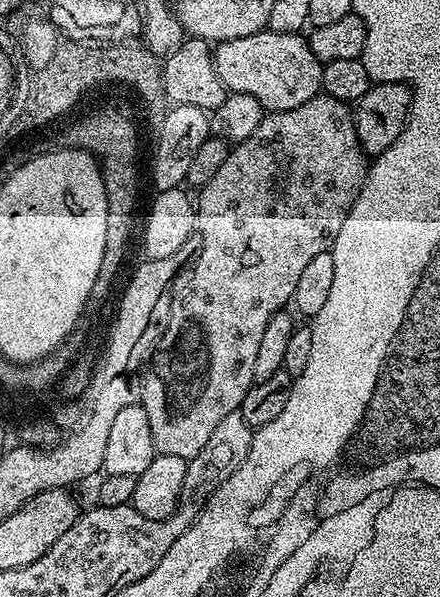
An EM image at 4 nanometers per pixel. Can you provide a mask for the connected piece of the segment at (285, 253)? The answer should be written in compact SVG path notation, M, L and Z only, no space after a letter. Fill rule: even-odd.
M325 93L312 97L312 101L304 101L304 105L296 105L296 109L263 114L260 126L252 132L252 137L231 146L228 161L224 161L224 165L220 165L219 171L213 175L212 181L208 181L208 185L204 185L197 192L196 231L202 237L202 248L189 268L181 271L174 278L174 287L170 290L170 320L154 349L154 354L148 360L148 366L142 377L140 405L144 413L148 413L148 429L152 429L152 441L157 454L180 457L187 461L196 457L196 453L204 449L208 437L212 437L216 425L220 425L220 421L224 421L228 413L241 408L248 389L255 384L256 352L260 349L260 340L264 337L264 329L268 321L272 321L275 313L283 310L293 300L296 285L300 282L300 276L304 274L304 268L320 253L333 248L340 229L344 229L344 221L356 197L360 197L360 189L366 180L367 170L368 157L362 152L351 104L336 101L336 97Z

